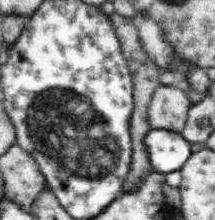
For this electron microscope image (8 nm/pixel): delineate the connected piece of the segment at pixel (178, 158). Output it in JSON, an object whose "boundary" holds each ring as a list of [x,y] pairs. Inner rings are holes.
{"boundary":[[[151,129],[144,145],[153,171],[164,174],[179,171],[193,153],[191,143],[181,133],[167,129]]]}

